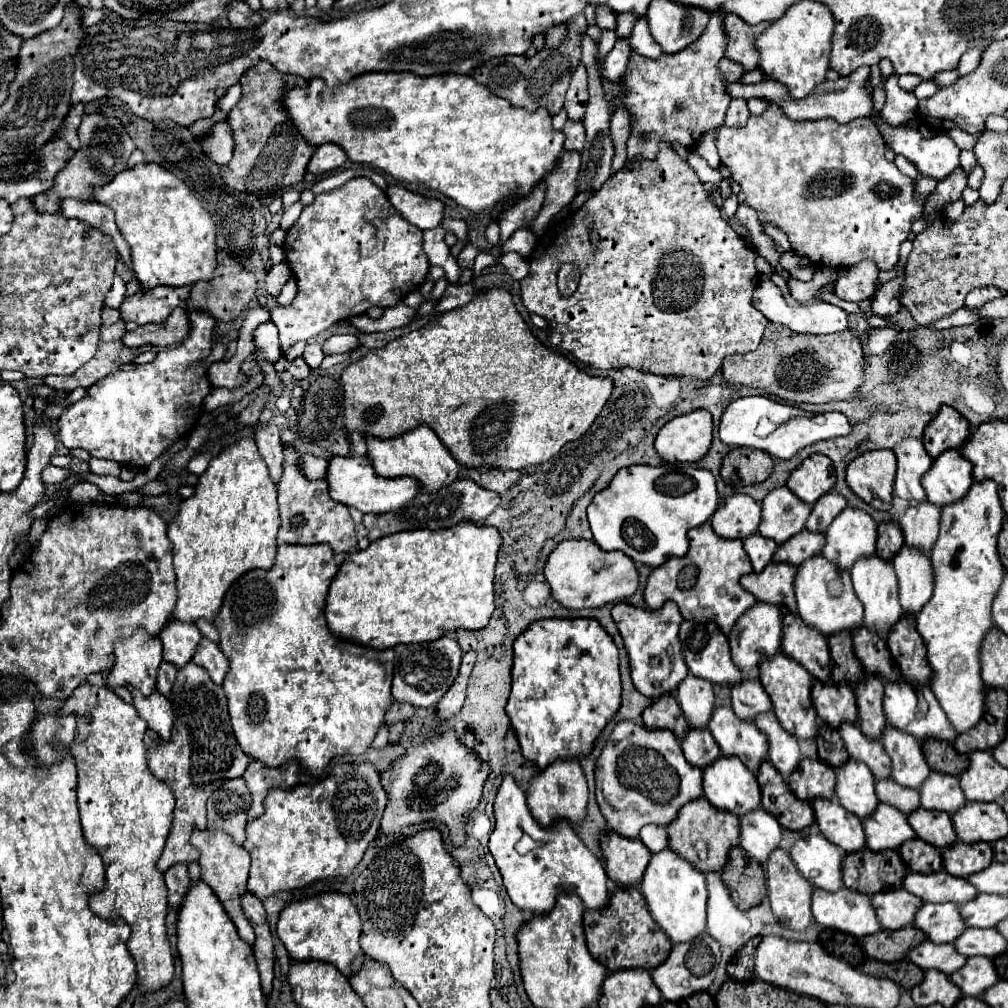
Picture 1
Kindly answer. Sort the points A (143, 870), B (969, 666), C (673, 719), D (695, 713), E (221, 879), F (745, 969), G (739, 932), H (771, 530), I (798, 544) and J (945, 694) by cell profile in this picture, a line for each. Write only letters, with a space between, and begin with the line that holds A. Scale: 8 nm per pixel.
A
B J
C
D
E
F
G
H
I

